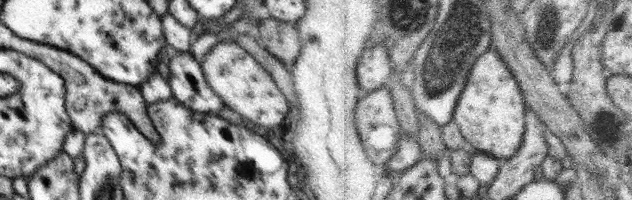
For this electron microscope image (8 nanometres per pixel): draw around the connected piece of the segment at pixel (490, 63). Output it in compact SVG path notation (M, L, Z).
M496 44L475 63L471 74L455 115L469 148L483 150L502 161L513 158L525 142L528 121L528 104L518 77L511 71Z

